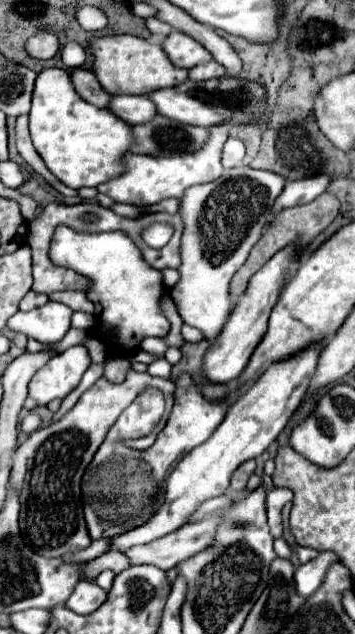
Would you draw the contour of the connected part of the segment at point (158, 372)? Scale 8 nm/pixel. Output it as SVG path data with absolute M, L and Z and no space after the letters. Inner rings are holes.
M157 360L157 362L149 364L147 372L149 372L151 376L161 376L161 378L169 378L169 374L171 374L171 364L169 364L167 360Z

